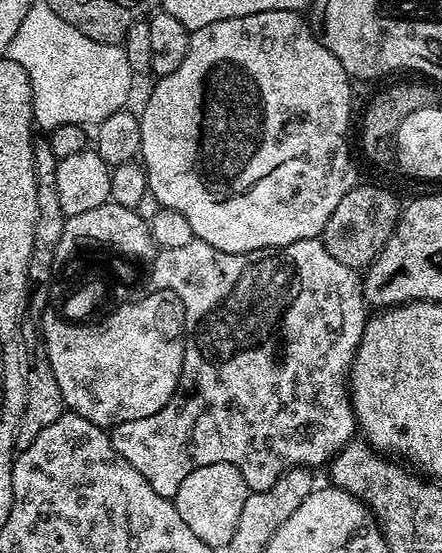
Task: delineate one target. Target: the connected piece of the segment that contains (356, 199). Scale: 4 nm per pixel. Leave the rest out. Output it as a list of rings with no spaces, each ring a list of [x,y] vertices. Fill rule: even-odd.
[[[356,184],[329,217],[321,242],[339,263],[356,271],[365,269],[374,262],[395,231],[402,208],[402,201],[391,190],[379,185]]]

